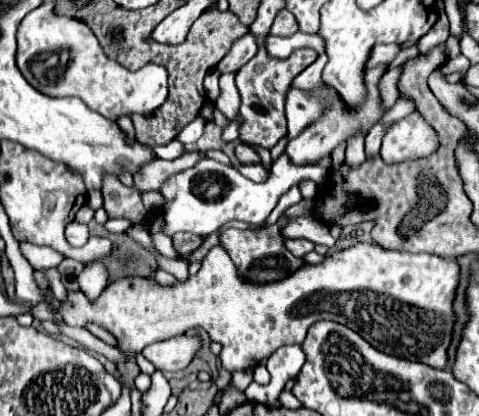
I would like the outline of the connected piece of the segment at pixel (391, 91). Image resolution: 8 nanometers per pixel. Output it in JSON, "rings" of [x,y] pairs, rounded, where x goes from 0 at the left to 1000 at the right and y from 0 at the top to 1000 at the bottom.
{"rings":[[[825,161],[816,171],[808,171],[795,195],[791,195],[791,224],[795,224],[795,252],[804,267],[812,267],[820,252],[825,252],[825,238],[816,233],[829,233],[833,219],[829,219],[829,190],[837,180],[837,161]]]}

